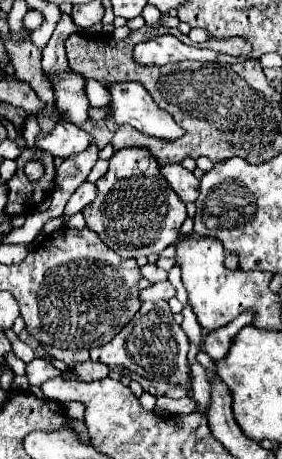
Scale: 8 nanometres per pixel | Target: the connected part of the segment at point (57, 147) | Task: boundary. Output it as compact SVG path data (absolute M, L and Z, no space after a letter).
M61 121L53 127L53 131L45 139L37 141L37 147L47 151L53 157L67 159L71 155L85 151L91 143L93 143L93 137L87 131L79 129L75 123Z

